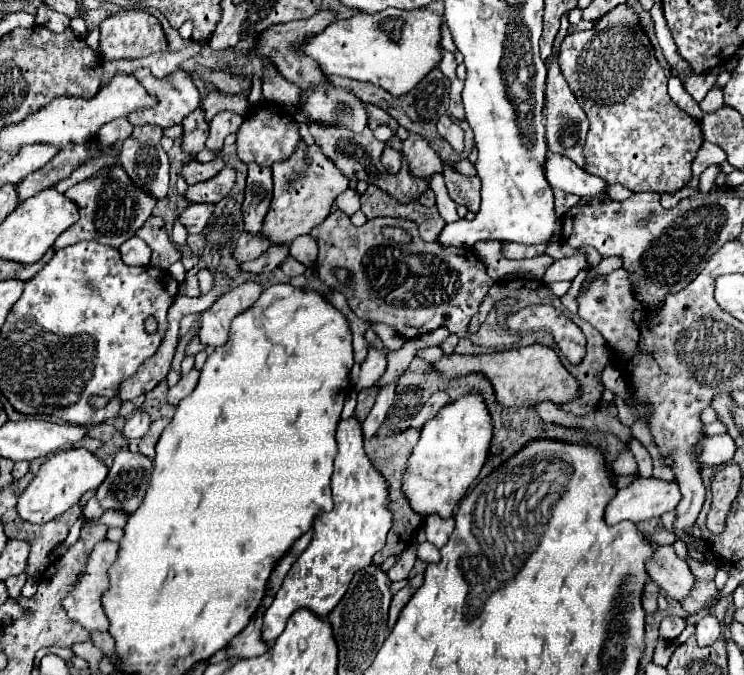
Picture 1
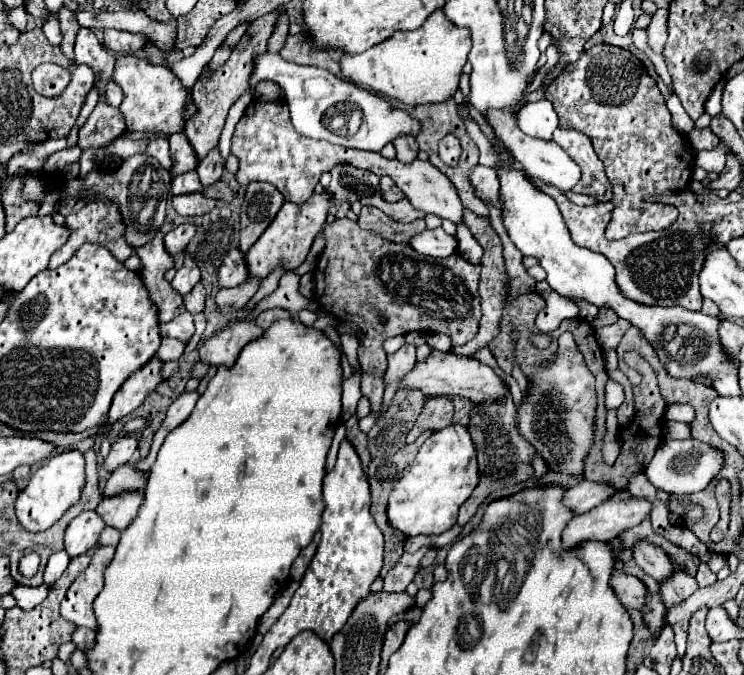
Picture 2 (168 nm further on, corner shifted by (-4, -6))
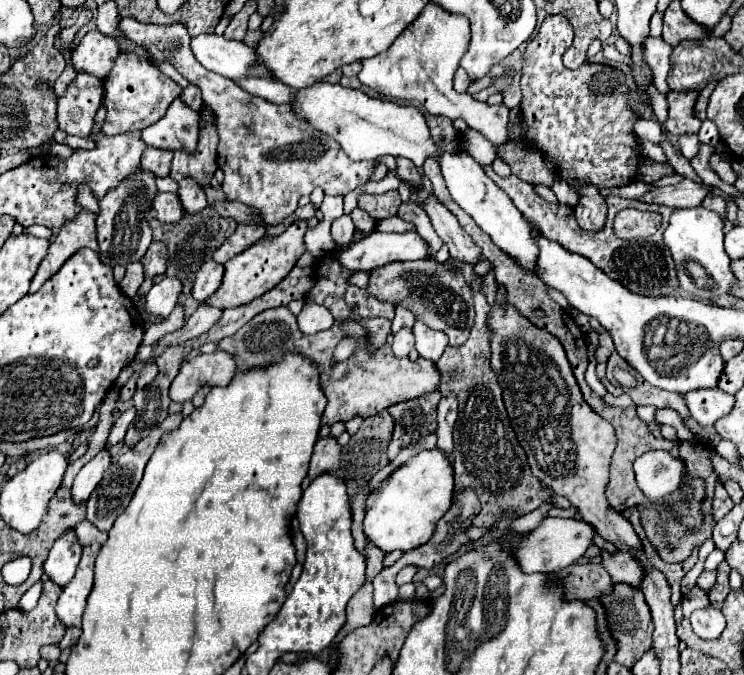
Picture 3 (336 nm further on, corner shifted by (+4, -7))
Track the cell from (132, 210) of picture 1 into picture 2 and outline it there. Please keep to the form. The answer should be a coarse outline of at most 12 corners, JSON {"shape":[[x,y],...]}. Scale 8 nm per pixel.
{"shape":[[82,199],[66,217],[70,237],[50,269],[84,243],[106,247],[122,263],[132,255],[120,211]]}

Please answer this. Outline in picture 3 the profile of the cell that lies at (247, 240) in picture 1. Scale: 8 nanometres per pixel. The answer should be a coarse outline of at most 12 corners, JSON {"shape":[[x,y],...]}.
{"shape":[[210,260],[196,274],[192,296],[200,302],[216,292],[224,266]]}

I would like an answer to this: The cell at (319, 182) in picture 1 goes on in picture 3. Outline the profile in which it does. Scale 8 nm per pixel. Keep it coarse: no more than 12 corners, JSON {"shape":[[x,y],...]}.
{"shape":[[308,222],[224,264],[206,302],[226,310],[276,286],[306,252]]}

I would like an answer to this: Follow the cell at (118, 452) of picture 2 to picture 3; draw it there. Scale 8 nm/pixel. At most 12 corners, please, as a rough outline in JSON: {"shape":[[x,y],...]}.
{"shape":[[100,450],[76,476],[72,494],[84,502],[112,464]]}

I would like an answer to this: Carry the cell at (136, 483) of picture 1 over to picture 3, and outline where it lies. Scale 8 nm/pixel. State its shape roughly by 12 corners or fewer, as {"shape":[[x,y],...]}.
{"shape":[[68,528],[48,554],[44,572],[58,586],[74,578],[82,546]]}

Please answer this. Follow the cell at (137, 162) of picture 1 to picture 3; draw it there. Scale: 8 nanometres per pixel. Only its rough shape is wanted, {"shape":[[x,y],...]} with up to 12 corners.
{"shape":[[136,170],[100,200],[104,264],[140,262],[152,242],[156,176]]}

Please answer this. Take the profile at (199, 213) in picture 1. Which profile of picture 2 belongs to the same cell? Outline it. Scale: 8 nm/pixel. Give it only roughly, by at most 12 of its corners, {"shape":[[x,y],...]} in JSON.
{"shape":[[178,225],[164,235],[164,249],[176,255],[186,249],[194,225]]}

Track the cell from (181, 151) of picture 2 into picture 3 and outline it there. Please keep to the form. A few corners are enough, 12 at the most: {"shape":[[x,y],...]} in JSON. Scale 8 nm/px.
{"shape":[[146,148],[142,168],[156,176],[170,174],[172,152]]}

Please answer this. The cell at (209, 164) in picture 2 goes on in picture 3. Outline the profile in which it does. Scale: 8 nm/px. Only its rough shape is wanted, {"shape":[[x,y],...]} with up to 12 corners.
{"shape":[[194,178],[178,182],[178,196],[186,214],[200,212],[206,190]]}

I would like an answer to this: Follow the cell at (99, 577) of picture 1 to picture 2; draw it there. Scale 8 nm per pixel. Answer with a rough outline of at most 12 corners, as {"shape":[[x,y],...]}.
{"shape":[[114,547],[96,549],[76,577],[60,615],[78,627],[96,629],[92,603],[102,589]]}

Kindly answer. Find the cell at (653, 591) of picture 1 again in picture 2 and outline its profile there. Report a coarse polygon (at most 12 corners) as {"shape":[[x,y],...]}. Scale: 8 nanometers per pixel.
{"shape":[[616,569],[610,587],[626,609],[642,609],[646,585]]}

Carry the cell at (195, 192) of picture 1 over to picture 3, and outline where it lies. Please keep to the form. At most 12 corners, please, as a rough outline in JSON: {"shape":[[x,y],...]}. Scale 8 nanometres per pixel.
{"shape":[[156,194],[154,210],[160,222],[178,222],[184,208],[176,194]]}

